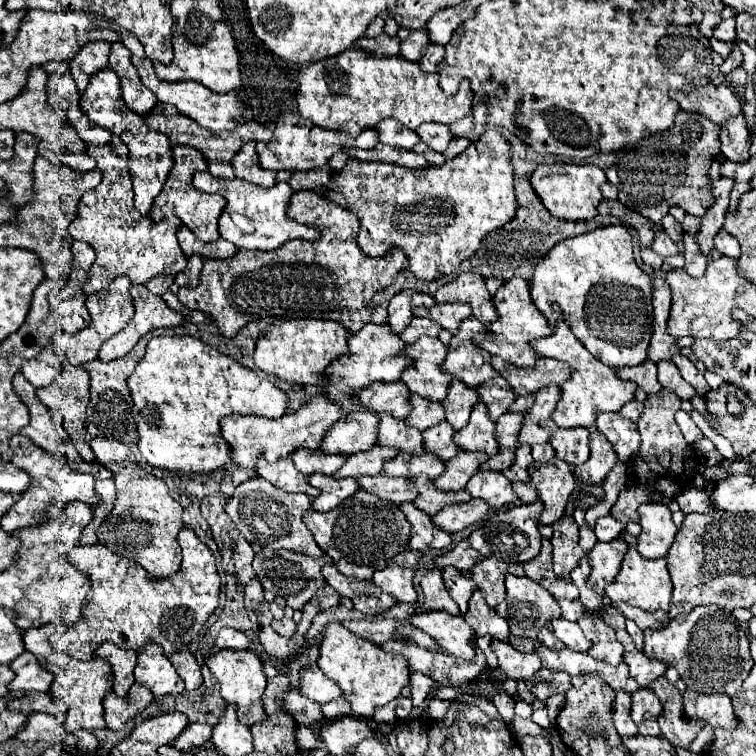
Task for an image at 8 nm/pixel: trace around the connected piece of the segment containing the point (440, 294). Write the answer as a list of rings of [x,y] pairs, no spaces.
[[[472,271],[458,273],[458,277],[452,283],[446,283],[434,293],[434,299],[440,303],[452,303],[452,301],[470,303],[474,309],[474,317],[484,325],[494,323],[498,319],[496,307],[492,303],[492,295],[486,289],[484,277]]]

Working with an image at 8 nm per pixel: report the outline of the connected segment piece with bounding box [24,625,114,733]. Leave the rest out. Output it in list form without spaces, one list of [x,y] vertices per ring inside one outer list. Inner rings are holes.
[[[42,625],[38,629],[28,629],[24,633],[24,647],[26,651],[30,651],[38,663],[48,669],[54,675],[54,683],[52,683],[52,695],[58,697],[66,707],[68,707],[68,717],[64,719],[64,727],[68,733],[76,733],[80,729],[106,729],[104,723],[104,707],[102,701],[106,695],[112,693],[112,669],[110,663],[100,658],[94,657],[89,661],[81,661],[72,659],[66,653],[60,653],[52,647],[50,637],[58,633],[58,625]]]

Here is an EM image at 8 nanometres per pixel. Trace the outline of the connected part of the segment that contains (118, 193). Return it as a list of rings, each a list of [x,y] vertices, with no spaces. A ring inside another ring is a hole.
[[[88,147],[88,153],[96,159],[102,181],[96,189],[82,195],[78,219],[68,227],[72,239],[86,241],[96,251],[96,261],[92,263],[90,279],[84,283],[84,293],[98,293],[108,287],[116,275],[126,275],[134,285],[144,285],[158,275],[176,275],[184,271],[186,257],[176,239],[176,231],[182,223],[176,217],[168,219],[173,216],[174,208],[166,199],[166,193],[160,192],[148,215],[140,215],[134,207],[132,179],[126,165],[128,157],[116,153],[112,147]]]

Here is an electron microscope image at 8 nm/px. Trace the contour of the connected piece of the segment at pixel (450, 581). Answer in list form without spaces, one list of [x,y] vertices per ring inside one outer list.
[[[444,567],[442,569],[442,577],[444,577],[446,589],[450,591],[452,599],[458,603],[460,613],[464,615],[466,605],[468,605],[468,599],[476,591],[476,585],[466,575],[462,575],[460,571],[456,571],[456,567]]]

